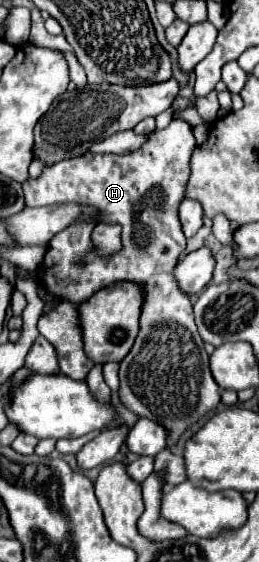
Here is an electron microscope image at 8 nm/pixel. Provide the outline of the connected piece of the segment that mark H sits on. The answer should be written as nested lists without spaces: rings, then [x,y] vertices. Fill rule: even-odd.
[[[173,120],[165,130],[155,130],[151,138],[135,152],[129,152],[127,156],[115,156],[115,154],[81,154],[71,160],[63,160],[51,168],[45,168],[43,174],[35,180],[27,180],[23,184],[25,192],[25,204],[27,206],[51,206],[51,204],[87,204],[97,210],[95,218],[81,220],[79,224],[67,226],[63,232],[55,234],[49,242],[47,258],[41,264],[41,272],[57,272],[61,268],[59,278],[55,276],[57,286],[43,286],[47,294],[59,298],[59,300],[71,300],[73,304],[79,304],[91,296],[93,290],[101,290],[113,282],[135,282],[143,288],[143,308],[139,316],[139,336],[135,338],[135,344],[131,352],[119,362],[119,400],[125,408],[135,412],[139,418],[155,420],[167,430],[167,448],[173,448],[181,434],[197,420],[191,418],[203,418],[207,412],[211,412],[219,400],[221,400],[221,388],[213,380],[209,370],[209,354],[205,352],[203,340],[197,332],[197,326],[193,322],[193,302],[187,294],[183,294],[173,278],[173,268],[179,262],[181,252],[187,246],[187,238],[183,236],[181,220],[179,220],[179,204],[185,198],[187,190],[187,176],[191,174],[191,154],[195,150],[195,136],[185,120]],[[95,224],[119,224],[121,226],[121,250],[109,256],[101,256],[95,250],[95,244],[91,240],[91,232]]]

